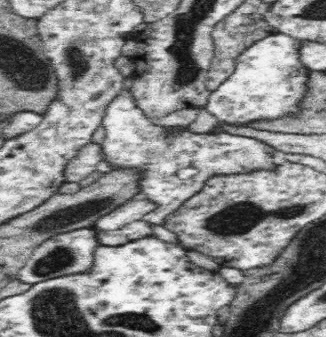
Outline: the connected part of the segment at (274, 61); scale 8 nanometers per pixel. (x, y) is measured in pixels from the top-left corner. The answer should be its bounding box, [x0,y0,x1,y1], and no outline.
[205,32,309,124]

